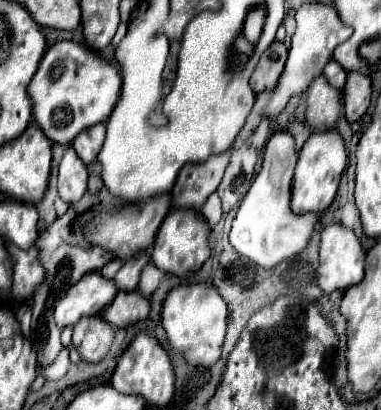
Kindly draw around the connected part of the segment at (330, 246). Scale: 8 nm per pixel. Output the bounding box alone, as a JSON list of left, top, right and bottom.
[318,223,364,293]

